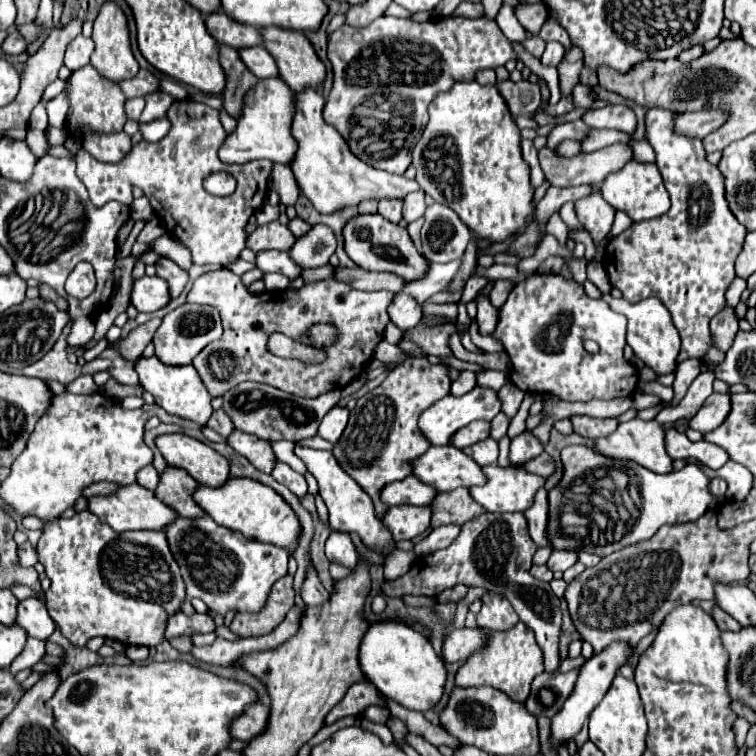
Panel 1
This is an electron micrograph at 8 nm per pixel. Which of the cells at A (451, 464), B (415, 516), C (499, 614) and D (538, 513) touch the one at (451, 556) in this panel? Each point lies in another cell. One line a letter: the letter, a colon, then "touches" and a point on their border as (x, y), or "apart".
A: apart
B: apart
C: touches (507, 601)
D: touches (528, 530)

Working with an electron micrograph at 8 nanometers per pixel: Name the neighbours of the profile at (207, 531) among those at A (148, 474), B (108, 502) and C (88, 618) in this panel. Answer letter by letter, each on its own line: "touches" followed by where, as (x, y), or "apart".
A: apart
B: touches (171, 523)
C: touches (177, 563)

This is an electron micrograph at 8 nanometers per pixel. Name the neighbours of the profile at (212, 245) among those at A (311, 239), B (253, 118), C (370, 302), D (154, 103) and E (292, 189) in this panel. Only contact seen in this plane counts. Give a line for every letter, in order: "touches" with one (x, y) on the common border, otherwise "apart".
A: apart
B: touches (239, 163)
C: touches (218, 266)
D: touches (168, 107)
E: touches (268, 175)

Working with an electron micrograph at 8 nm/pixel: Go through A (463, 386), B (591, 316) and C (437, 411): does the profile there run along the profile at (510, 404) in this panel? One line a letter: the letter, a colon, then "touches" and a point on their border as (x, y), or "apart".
A: apart
B: touches (517, 386)
C: touches (500, 400)

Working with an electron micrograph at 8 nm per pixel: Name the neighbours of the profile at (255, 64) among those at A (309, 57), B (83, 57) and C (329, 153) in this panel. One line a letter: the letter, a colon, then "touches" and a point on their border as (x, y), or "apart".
A: touches (274, 58)
B: apart
C: apart

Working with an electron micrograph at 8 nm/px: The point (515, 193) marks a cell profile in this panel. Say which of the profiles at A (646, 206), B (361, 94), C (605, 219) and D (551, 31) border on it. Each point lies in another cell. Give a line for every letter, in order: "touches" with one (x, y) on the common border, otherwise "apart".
A: apart
B: touches (428, 113)
C: apart
D: apart

